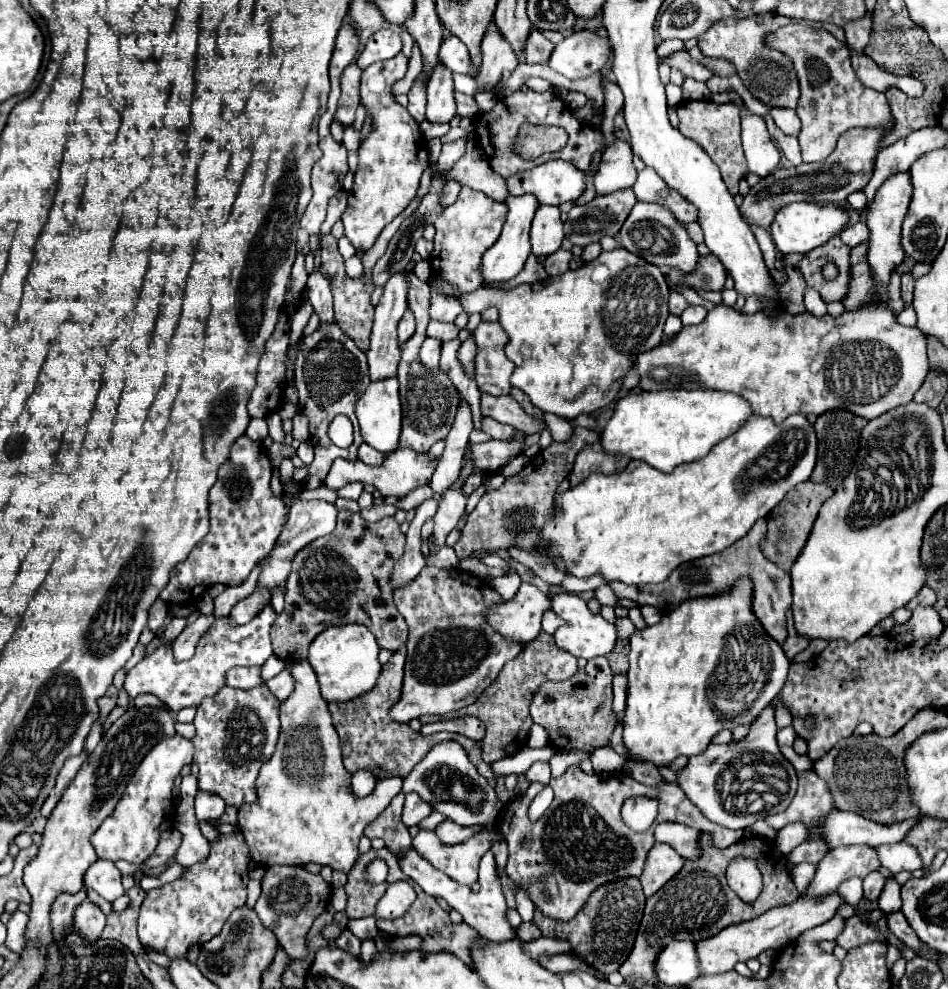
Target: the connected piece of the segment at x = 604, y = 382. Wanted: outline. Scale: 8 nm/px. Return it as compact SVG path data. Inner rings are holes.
M624 247L602 251L594 261L584 263L578 271L566 271L544 281L518 285L510 291L480 287L478 291L470 293L456 293L442 279L428 279L428 283L434 285L442 295L458 297L466 313L482 313L488 307L496 307L500 313L500 325L510 337L506 357L516 365L510 379L512 387L524 391L532 405L542 413L552 413L568 421L576 419L580 413L598 411L616 399L618 391L622 389L622 379L634 365L632 359L662 343L662 329L668 317L666 297L670 291L666 277L658 267L648 265ZM598 267L606 269L606 279L592 277Z

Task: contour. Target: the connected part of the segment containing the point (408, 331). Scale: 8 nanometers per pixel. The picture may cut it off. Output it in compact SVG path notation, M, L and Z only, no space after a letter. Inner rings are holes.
M410 311L404 313L402 321L398 323L398 341L404 343L414 335L414 315Z

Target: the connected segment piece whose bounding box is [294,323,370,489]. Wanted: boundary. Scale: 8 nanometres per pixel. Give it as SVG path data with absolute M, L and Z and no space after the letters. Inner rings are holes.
M324 323L310 337L302 339L300 355L296 357L296 363L294 363L294 377L296 377L298 399L300 399L298 405L300 405L300 411L310 421L310 443L316 449L316 457L312 465L308 467L308 477L304 479L302 487L318 489L326 473L330 471L330 465L334 463L334 459L342 457L348 461L356 461L358 447L364 443L358 429L356 415L354 415L354 403L370 383L366 355L336 323ZM336 415L346 415L354 423L354 443L348 449L336 447L328 437L328 425Z

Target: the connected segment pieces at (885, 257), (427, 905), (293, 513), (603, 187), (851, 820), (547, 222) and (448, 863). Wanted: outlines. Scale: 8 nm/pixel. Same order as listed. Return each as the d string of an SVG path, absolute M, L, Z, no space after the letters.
M898 173L898 175L884 181L884 185L876 191L872 203L866 209L866 225L868 225L868 231L870 231L866 261L870 265L870 271L874 275L874 281L876 281L878 289L886 289L888 281L890 281L890 275L896 271L898 265L904 263L904 251L902 251L902 245L900 245L900 229L902 229L902 221L904 221L910 197L912 197L910 175L908 173Z
M408 879L408 883L416 889L416 901L410 905L410 909L398 917L398 919L376 919L376 927L392 937L400 937L400 935L418 935L422 939L422 953L436 953L436 951L446 951L446 953L454 953L458 959L462 959L468 967L474 967L472 959L470 959L470 949L474 943L478 943L478 939L482 939L478 933L474 937L474 931L468 933L468 929L462 925L454 925L448 917L448 911L440 909L440 905L436 903L434 897L424 895L424 891L420 889L420 885L416 885L412 879Z
M294 501L292 507L290 507L290 515L288 515L288 521L278 537L278 543L276 547L272 549L272 553L262 559L262 569L260 569L260 575L258 575L258 583L256 587L262 587L262 589L268 589L270 595L274 593L276 587L286 587L286 577L290 575L290 565L292 565L292 559L294 559L294 553L298 553L300 549L304 549L310 541L318 539L318 537L324 537L324 535L330 535L336 527L336 515L338 515L338 509L334 503L328 503L328 501Z
M616 139L614 145L610 145L602 161L598 165L598 173L594 177L596 195L608 195L620 189L630 189L636 181L636 167L632 163L632 149L626 141Z
M832 811L826 819L822 819L820 827L816 827L812 833L820 835L830 847L840 845L852 845L852 843L864 843L864 845L890 845L904 841L906 833L920 821L922 815L906 821L898 821L892 825L882 825L876 821L870 821L856 813L846 811Z
M540 205L536 211L536 217L532 221L530 241L532 241L532 253L536 257L548 257L550 253L558 251L564 239L562 221L558 215L558 209L554 205Z
M420 829L412 839L412 847L432 863L432 867L450 875L460 885L474 885L478 881L478 861L490 849L490 839L486 833L470 837L462 845L446 845L438 841L434 831Z

